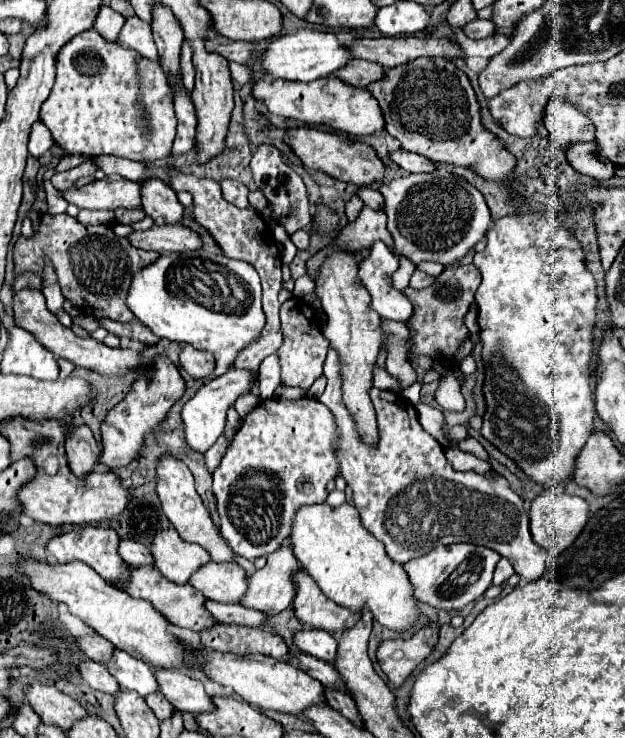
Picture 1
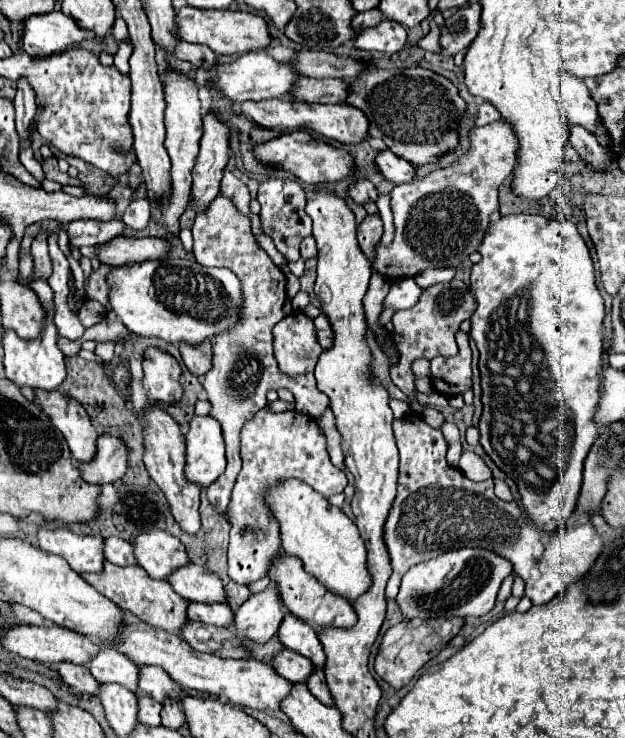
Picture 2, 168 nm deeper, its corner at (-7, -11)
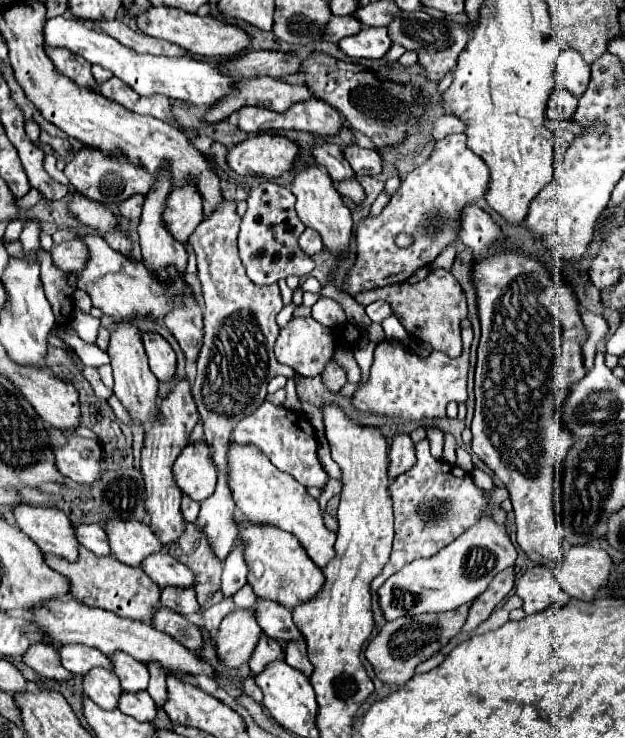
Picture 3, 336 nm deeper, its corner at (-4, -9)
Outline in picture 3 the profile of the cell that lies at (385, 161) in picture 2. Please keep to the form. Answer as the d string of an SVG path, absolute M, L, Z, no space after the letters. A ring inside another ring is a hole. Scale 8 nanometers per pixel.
M354 143L354 145L348 145L342 153L358 177L378 175L382 171L382 159L376 149L362 149Z

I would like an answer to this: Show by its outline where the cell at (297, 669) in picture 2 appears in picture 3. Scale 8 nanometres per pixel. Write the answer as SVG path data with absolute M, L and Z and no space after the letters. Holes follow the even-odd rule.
M260 635L260 641L258 641L258 645L256 645L256 649L254 649L248 665L250 665L250 671L256 675L256 673L260 673L268 663L272 663L272 661L276 661L276 659L282 659L282 657L284 657L284 651L282 651L280 643L278 643L278 641L272 641L270 637Z

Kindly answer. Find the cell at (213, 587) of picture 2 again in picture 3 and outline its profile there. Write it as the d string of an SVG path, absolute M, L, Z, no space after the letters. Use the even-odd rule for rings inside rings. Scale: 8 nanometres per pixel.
M166 551L148 555L140 567L158 587L166 587L166 585L192 587L194 585L194 573L186 565L170 557Z

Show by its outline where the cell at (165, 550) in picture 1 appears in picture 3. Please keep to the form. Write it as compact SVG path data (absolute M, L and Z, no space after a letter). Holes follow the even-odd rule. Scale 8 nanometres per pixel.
M106 519L102 527L106 531L112 555L126 565L138 567L148 555L162 551L158 537L146 523Z

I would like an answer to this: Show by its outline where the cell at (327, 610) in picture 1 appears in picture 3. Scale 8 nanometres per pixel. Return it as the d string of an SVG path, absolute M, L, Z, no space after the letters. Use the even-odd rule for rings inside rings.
M236 521L238 539L244 545L244 559L248 561L248 583L252 585L256 597L276 601L288 609L310 601L324 585L322 571L310 561L308 553L300 541L286 531L280 531L272 525L256 525L248 521ZM260 561L262 575L256 575L256 565Z

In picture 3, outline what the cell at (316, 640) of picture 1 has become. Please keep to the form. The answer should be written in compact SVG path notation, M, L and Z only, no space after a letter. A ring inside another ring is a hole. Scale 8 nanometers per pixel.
M258 599L256 605L252 607L254 617L264 631L264 635L276 639L276 641L292 641L292 639L302 639L300 631L292 623L292 611L276 605L274 601Z

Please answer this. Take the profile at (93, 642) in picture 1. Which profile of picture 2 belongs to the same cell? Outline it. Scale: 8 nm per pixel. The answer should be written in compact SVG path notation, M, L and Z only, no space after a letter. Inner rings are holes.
M21 625L21 627L13 627L9 631L3 633L1 643L5 649L9 649L15 655L21 655L25 659L35 659L35 661L43 661L43 663L61 663L61 661L69 661L75 665L87 665L87 659L91 659L91 655L99 653L99 643L93 643L93 639L81 635L81 633L73 633L71 629L65 627L35 627L35 625Z

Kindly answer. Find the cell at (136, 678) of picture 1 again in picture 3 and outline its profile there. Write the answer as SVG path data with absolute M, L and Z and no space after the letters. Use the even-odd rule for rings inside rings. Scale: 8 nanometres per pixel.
M62 645L56 651L60 655L62 667L68 669L70 673L84 675L92 667L112 669L112 663L104 653L100 653L100 651L92 649L92 647L86 647L86 645Z

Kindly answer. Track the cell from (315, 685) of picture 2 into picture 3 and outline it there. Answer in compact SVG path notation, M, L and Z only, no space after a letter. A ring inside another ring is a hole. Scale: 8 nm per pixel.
M286 641L286 643L282 643L282 647L284 647L284 661L290 667L302 671L304 675L312 673L312 663L306 657L306 643L304 641Z

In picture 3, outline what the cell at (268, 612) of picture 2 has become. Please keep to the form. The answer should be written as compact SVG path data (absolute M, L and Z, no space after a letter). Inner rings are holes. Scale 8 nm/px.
M252 609L232 611L228 617L224 617L216 633L214 647L218 661L230 669L240 667L250 659L260 635L262 629L256 623Z

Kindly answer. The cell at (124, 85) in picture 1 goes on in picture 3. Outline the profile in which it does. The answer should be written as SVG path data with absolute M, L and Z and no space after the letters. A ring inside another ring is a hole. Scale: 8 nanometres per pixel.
M46 47L46 55L52 59L52 63L56 65L56 69L70 77L74 83L82 85L82 87L92 87L94 85L94 77L90 73L90 63L84 61L82 57L76 57L70 49L60 49L60 47Z

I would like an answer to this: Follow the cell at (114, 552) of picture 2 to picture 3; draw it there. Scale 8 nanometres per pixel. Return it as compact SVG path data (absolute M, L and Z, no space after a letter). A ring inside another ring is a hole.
M72 525L76 529L76 539L80 545L90 549L96 555L110 555L110 547L104 535L104 529L100 525Z

